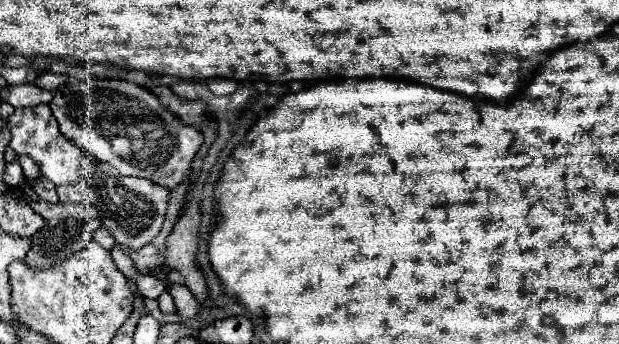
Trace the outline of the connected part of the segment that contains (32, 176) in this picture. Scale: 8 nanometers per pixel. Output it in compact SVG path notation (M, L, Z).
M16 155L16 161L20 163L22 167L22 173L28 181L38 181L42 179L42 173L40 173L40 167L36 165L36 161L32 161L30 157L24 157L24 155Z

